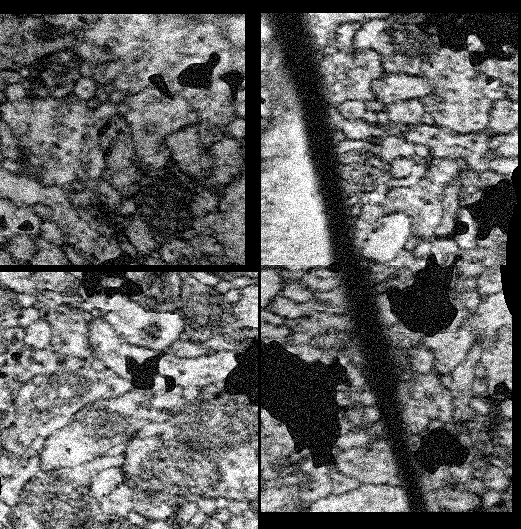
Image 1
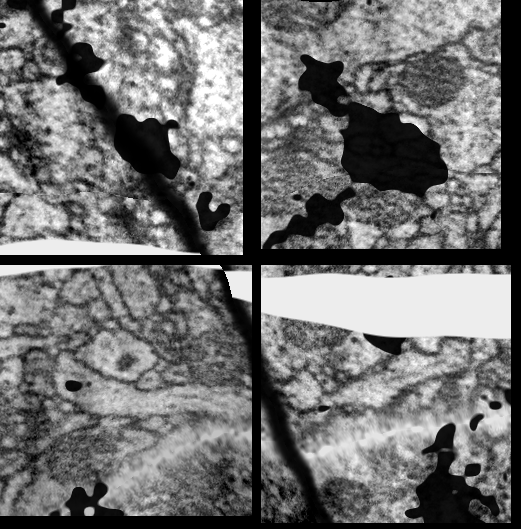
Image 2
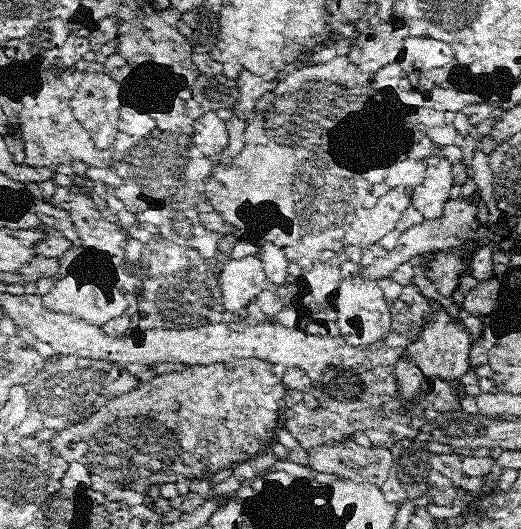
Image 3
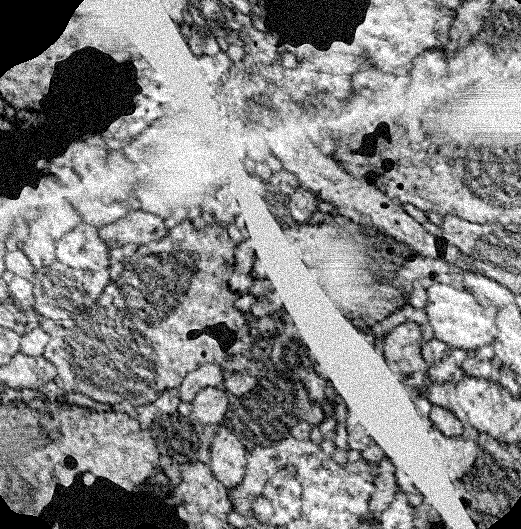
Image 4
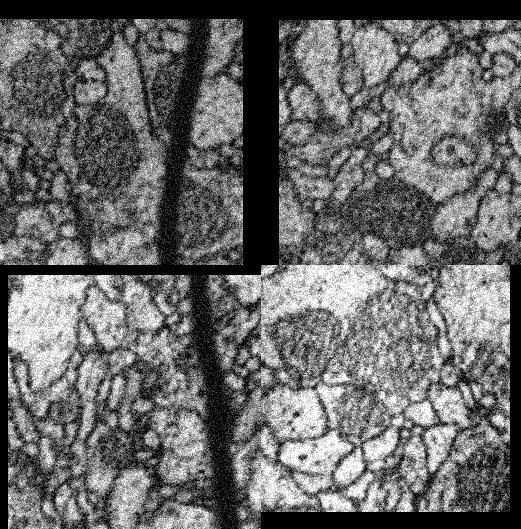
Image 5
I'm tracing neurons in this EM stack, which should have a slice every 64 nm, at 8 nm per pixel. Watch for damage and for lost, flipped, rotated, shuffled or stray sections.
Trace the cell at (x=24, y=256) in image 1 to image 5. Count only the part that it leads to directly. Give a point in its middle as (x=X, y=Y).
(x=350, y=77)

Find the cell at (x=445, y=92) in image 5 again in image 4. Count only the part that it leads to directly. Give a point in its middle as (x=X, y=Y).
(x=335, y=494)

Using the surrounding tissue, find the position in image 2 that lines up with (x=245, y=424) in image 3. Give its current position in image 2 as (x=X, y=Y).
(x=284, y=494)

